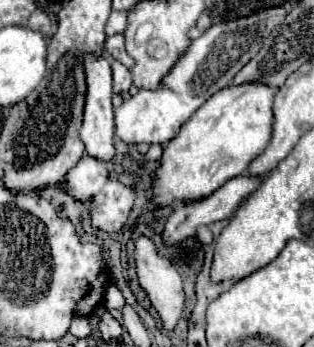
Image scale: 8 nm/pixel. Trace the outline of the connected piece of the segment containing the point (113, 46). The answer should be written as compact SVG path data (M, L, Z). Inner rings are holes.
M124 35L108 37L108 39L106 39L106 51L108 51L110 57L114 57L114 59L120 61L120 63L124 63L126 67L132 67L132 65L134 65L132 57L130 57L130 55L126 53L126 49L124 49Z

